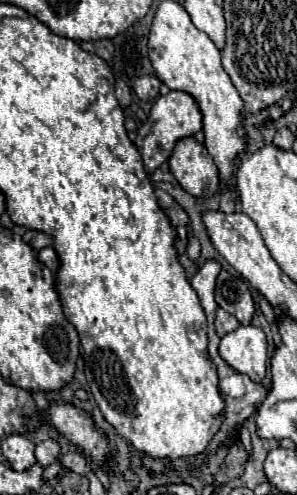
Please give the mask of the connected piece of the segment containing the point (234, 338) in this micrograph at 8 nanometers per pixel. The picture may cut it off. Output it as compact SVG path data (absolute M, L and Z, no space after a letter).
M240 325L236 331L224 335L220 341L220 355L238 373L248 375L256 383L266 375L268 341L260 327Z

